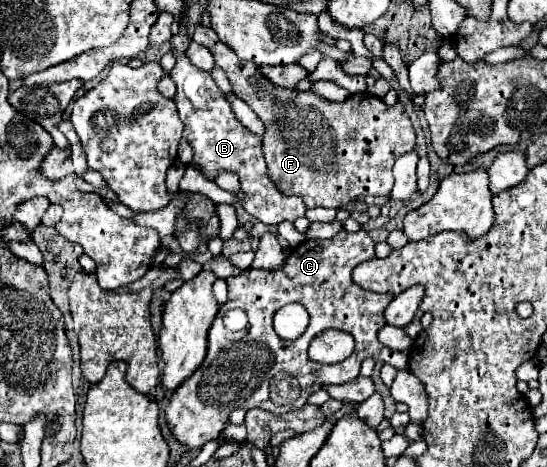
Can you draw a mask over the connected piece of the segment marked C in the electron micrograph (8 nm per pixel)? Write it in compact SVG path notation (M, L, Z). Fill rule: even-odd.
M341 231L331 239L303 241L287 255L281 269L245 269L241 275L229 277L229 299L219 309L209 329L209 353L205 365L201 365L201 369L197 369L197 373L167 399L165 421L171 435L185 447L203 447L207 441L221 435L229 421L229 413L237 407L259 407L275 415L301 409L307 403L307 397L323 385L353 381L359 375L363 359L369 357L389 363L395 369L407 369L409 351L387 349L377 339L377 333L385 327L383 311L393 297L365 291L359 285L353 285L351 279L351 271L375 255L373 247L375 241L367 231ZM287 303L301 303L309 313L309 325L295 341L281 339L273 329L275 311L279 305ZM229 309L243 309L247 313L245 329L229 331L223 325L223 315ZM325 329L341 329L353 335L355 351L345 361L321 365L309 359L309 341Z

